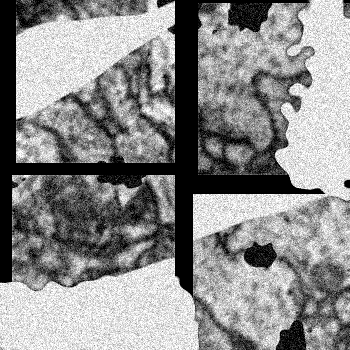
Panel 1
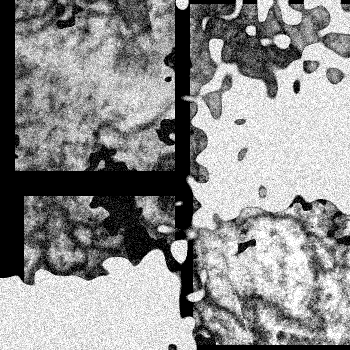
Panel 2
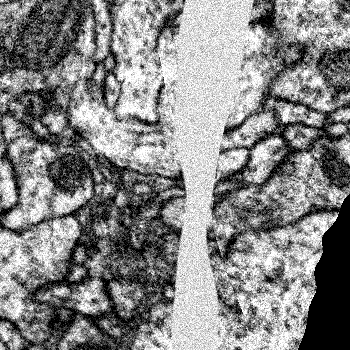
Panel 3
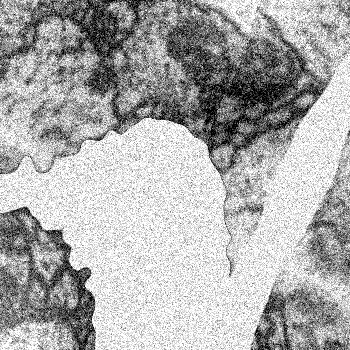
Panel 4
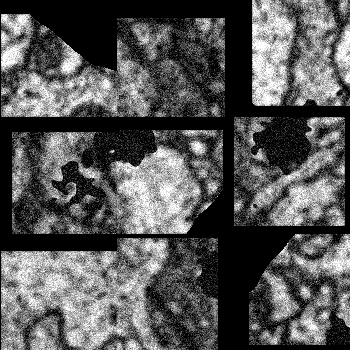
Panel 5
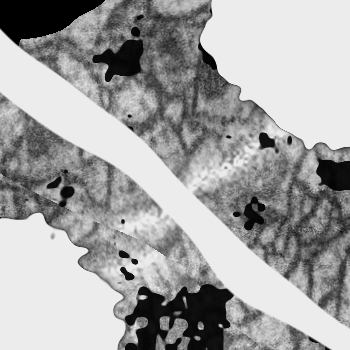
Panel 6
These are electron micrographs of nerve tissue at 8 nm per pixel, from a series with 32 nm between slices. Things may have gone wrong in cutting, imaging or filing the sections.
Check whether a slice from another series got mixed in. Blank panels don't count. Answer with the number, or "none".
6

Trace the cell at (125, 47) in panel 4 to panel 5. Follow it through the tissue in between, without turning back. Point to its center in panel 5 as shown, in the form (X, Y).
(176, 314)

